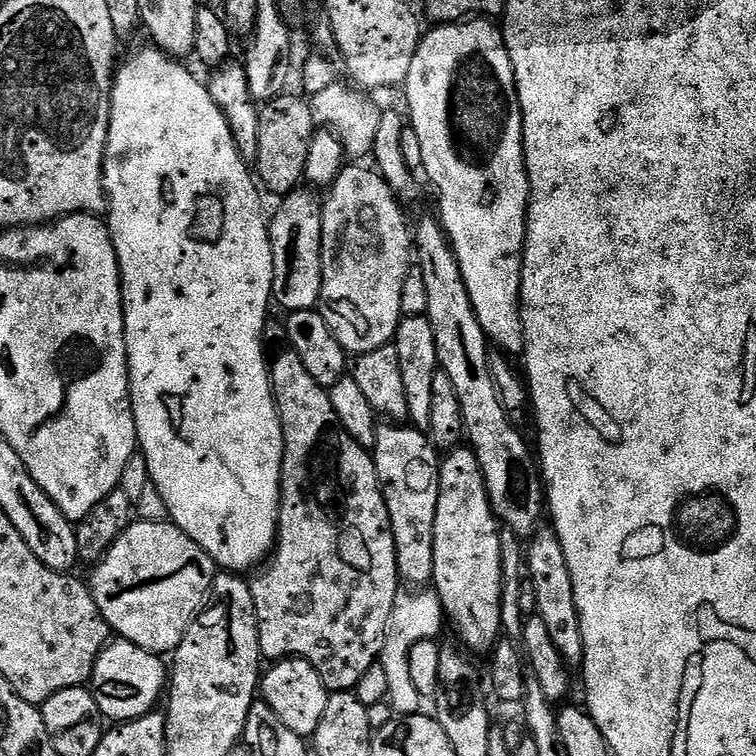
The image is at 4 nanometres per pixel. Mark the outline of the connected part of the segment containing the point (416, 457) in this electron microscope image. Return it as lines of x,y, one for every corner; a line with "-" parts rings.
400,422
381,423
376,429
376,445
370,451
378,470
386,510
390,514
401,581
408,586
431,585
434,570
434,514
438,514
441,457
421,429

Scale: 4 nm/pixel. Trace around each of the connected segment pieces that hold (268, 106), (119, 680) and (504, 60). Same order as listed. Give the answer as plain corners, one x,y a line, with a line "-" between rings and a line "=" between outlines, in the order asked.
281,94
267,101
260,108
258,118
258,154
254,161
254,172
263,191
273,192
276,198
283,198
301,187
306,170
306,154
310,154
310,142
318,131
310,114
308,100
300,94
288,95
=
119,638
113,639
100,652
98,662
92,671
90,681
90,691
94,702
98,706
101,717
108,722
123,722
126,720
137,720
147,716
149,712
157,707
156,703
161,703
166,692
166,664
155,652
147,652
138,646
134,646
129,640
=
469,18
463,22
454,24
442,24
433,27
433,32
425,31
420,37
420,45
410,63
410,72
404,81
403,91
408,91
407,119
418,134
418,143
422,146
422,162
424,163
423,175
432,179
436,192
440,195
440,212
438,219
444,226
444,232
448,236
448,243
452,245
452,252
458,258
458,266
462,278
466,282
466,290
470,294
470,302
478,322
482,326
484,335
499,351
505,354
523,353
524,351
524,327
520,317
520,270
524,266
524,231
528,228
528,171
522,163
522,145
524,142
524,127
522,126
522,110
518,102
518,90
514,78
514,66
510,62
508,47
504,41
503,31
496,28
491,19

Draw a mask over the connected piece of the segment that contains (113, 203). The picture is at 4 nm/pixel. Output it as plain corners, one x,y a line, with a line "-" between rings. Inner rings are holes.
147,47
138,49
133,54
132,60
126,61
121,68
119,65
115,69
112,101
110,102
110,126
106,134
106,150
104,151
106,223
112,235
112,241
114,242
114,250
116,251
118,266
120,267
120,289
124,295
124,337
128,343
128,389
132,392
132,413
134,414
134,422
136,423
136,439
138,441
139,451
146,458
146,466
150,470
150,478
152,479
151,484
156,487
158,494
162,494
162,502
166,502
168,520
171,523
177,524
195,544
202,546
202,550
206,550
206,554
210,554
210,558
216,563
217,569
227,570
232,574
244,574
247,568
257,567
256,569
259,569
273,555
276,546
276,531
278,530
278,522
280,521
280,475
282,474
282,458
284,457
284,427
280,425
278,410
272,397
270,364
266,356
264,360
264,347
266,347
264,323
270,318
268,304
271,305
273,303
272,283
274,282
274,254
270,246
270,238
268,237
268,220
266,219
266,212
264,216
263,206
260,205
260,196
262,197
261,189
258,187
249,165
240,157
240,151
236,149
236,143
234,142
234,136
230,130
230,126
226,122
222,110
218,110
214,98
210,98
207,83
203,79
199,80
190,69
183,68
180,65
181,61
179,59
169,56
167,52
161,52
159,47

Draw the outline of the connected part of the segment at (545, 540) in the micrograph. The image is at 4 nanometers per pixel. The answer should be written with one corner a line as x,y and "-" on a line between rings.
551,526
544,527
541,527
526,544
526,576
527,579
532,579
532,596
536,599
534,612
542,618
542,622
546,622
546,630
550,630
550,639
558,648
558,654
564,663
580,666
584,662
582,626
570,570
566,566
566,554
562,550
562,542
556,536
556,529

